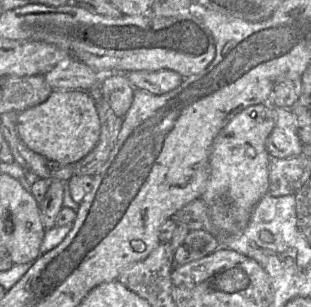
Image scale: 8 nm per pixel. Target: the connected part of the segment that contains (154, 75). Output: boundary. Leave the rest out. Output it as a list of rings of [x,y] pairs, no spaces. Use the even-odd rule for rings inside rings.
[[[172,70],[131,71],[124,74],[135,90],[145,90],[154,95],[174,90],[184,79],[178,72]]]

